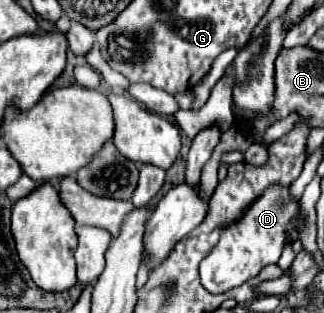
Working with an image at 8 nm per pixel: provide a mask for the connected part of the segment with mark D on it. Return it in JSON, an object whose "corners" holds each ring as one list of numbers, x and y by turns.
{"corners":[[271,183,253,203,249,203,249,207,237,221,221,231,219,243,203,259,203,287,211,293,225,293,255,277,265,265,277,263,285,243,295,243,297,239,301,239,303,221,305,215,301,213,301,203,291,195,291,189,287,185]]}

